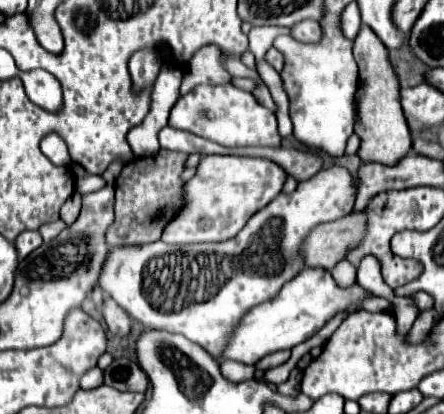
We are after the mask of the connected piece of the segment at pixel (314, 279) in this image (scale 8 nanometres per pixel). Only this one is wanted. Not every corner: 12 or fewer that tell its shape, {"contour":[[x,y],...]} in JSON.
{"contour":[[304,267],[252,307],[222,359],[256,365],[370,297]]}

